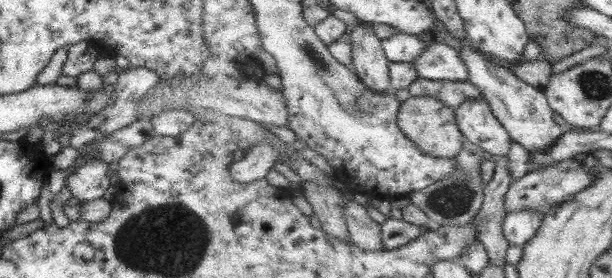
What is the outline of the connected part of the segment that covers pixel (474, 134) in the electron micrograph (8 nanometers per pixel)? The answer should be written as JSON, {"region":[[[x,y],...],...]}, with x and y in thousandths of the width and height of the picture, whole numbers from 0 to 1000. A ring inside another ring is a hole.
{"region":[[[791,349],[765,356],[743,406],[765,507],[812,561],[828,561],[835,543],[840,507]]]}

